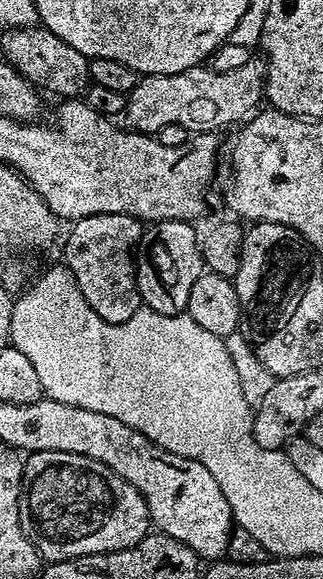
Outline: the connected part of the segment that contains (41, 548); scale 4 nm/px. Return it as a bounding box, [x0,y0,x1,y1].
[19,451,153,563]

